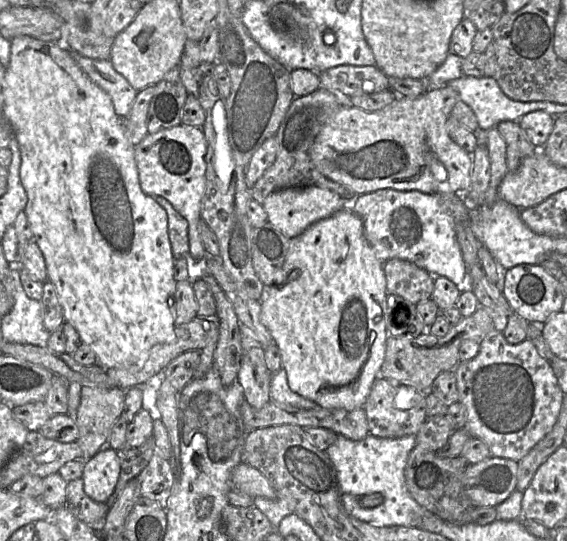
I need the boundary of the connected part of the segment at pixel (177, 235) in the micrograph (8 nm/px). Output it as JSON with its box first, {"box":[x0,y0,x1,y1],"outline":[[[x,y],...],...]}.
{"box":[150,195,190,258],"outline":[[[158,195],[150,196],[167,212],[168,235],[174,258],[187,257],[187,255],[190,255],[187,220],[181,216],[164,197]]]}

